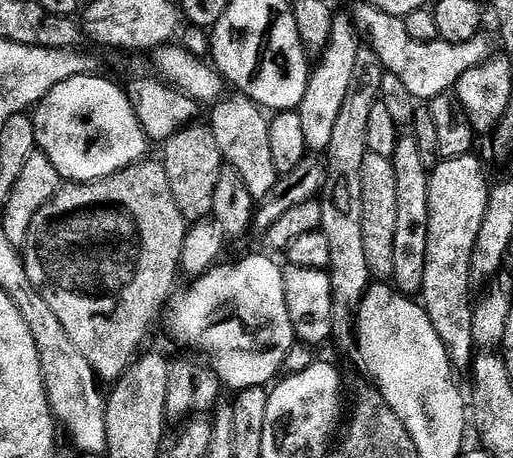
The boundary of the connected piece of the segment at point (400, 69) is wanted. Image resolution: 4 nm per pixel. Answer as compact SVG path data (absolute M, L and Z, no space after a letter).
M384 17L382 20L375 18L367 22L367 30L371 33L370 49L379 58L384 71L397 76L416 100L430 100L436 98L438 94L454 91L459 85L461 76L465 76L469 68L484 62L493 50L483 36L469 40L465 44L449 44L442 40L418 42L409 36L409 32L405 32L402 20L396 21L389 17Z

